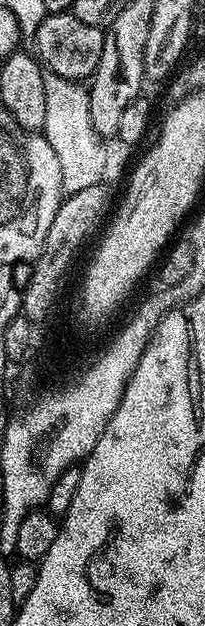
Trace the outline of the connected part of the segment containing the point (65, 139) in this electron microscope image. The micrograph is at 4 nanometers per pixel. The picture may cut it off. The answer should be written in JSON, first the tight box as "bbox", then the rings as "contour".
{"bbox":[41,71,107,194],"contour":[[[47,71],[44,75],[44,92],[47,110],[41,131],[59,157],[62,192],[73,194],[102,182],[107,167],[107,151],[102,136],[90,121],[88,90],[74,80],[61,78],[58,74]]]}

